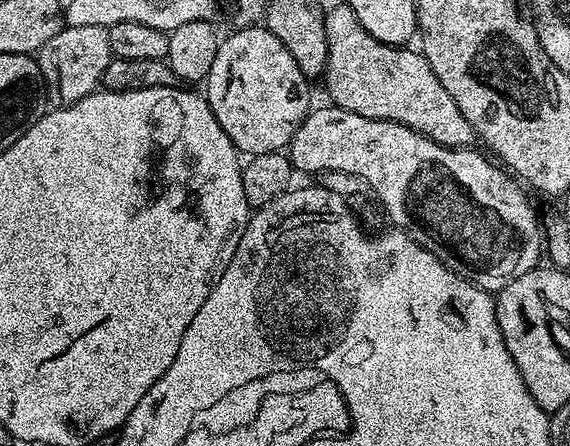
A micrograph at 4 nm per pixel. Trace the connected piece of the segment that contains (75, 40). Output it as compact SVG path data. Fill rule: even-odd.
M65 26L59 31L39 52L36 53L35 59L37 65L41 67L41 77L45 80L46 85L58 96L62 105L74 104L83 98L87 98L91 93L101 88L101 79L103 70L114 60L114 54L111 50L111 38L109 29L103 26Z

